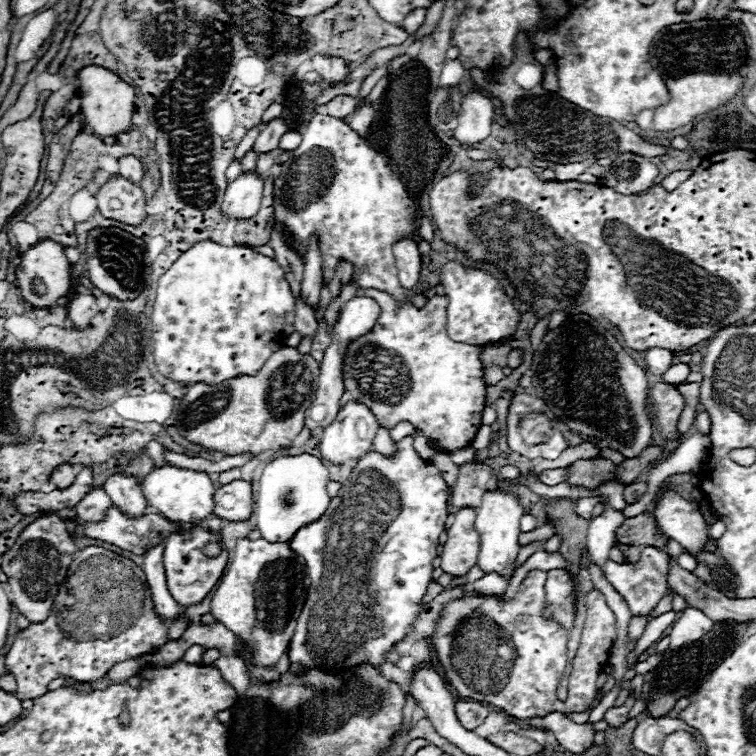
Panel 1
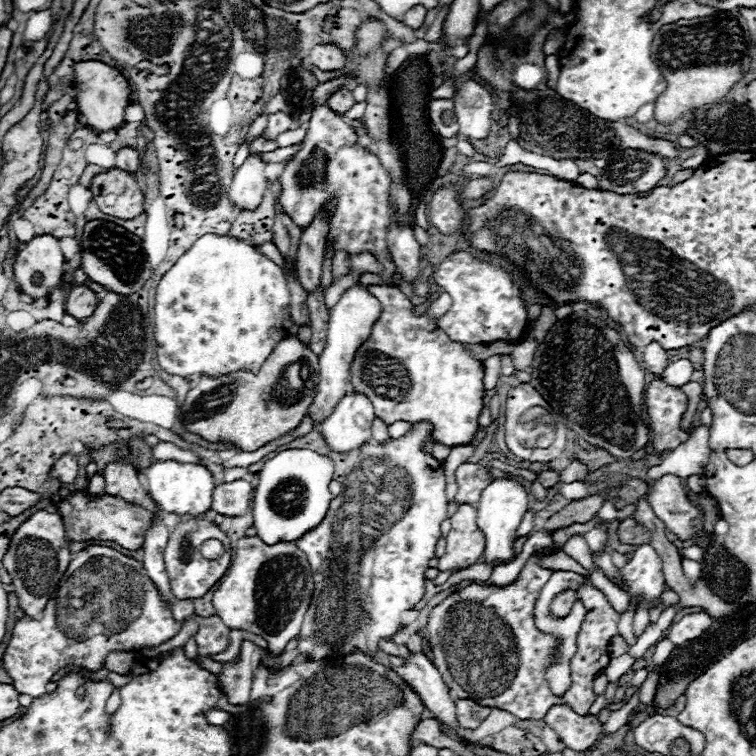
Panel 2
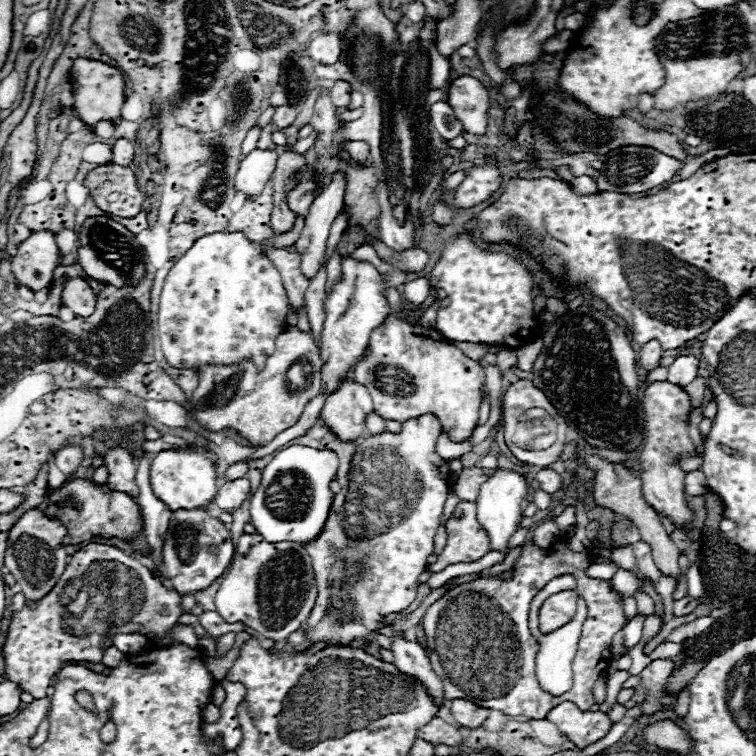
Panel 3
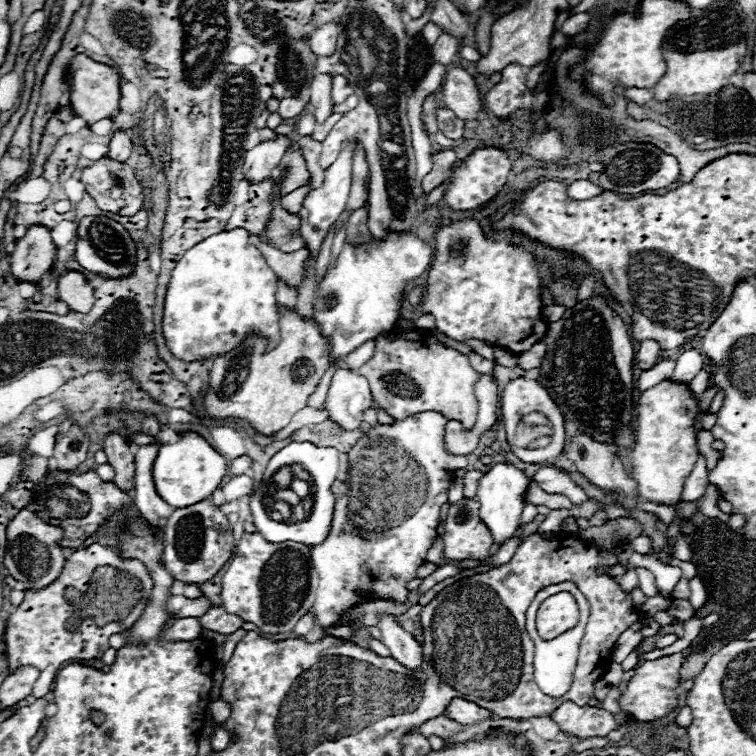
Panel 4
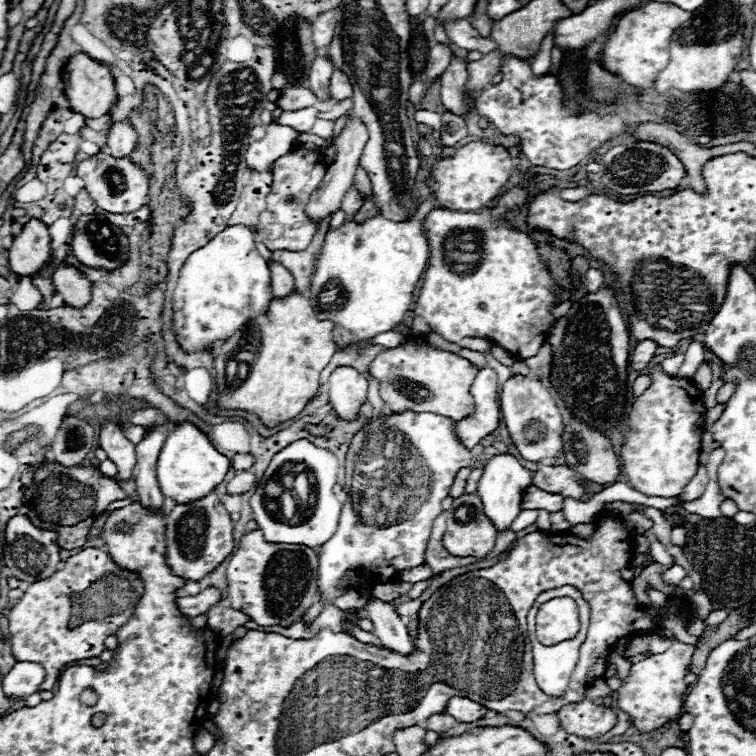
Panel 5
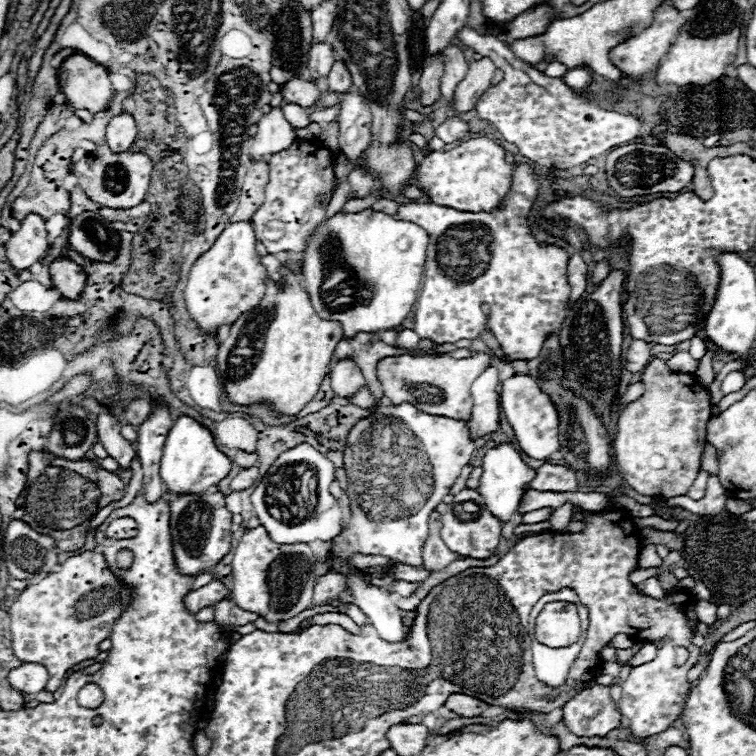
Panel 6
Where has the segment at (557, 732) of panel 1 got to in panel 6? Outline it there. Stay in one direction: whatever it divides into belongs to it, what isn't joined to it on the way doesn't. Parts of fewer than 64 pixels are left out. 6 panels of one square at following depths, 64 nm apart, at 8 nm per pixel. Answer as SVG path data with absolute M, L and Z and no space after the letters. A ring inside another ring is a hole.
M596 684L588 690L582 690L576 696L572 696L572 700L568 700L568 704L564 704L562 710L566 728L576 736L606 736L610 730L622 726L622 714L616 702L612 702L610 698L610 686Z

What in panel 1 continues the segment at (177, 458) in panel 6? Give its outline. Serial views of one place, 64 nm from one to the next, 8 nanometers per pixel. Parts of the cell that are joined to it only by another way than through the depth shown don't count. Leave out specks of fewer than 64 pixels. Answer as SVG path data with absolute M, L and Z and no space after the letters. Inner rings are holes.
M172 464L166 466L154 466L152 472L144 478L142 482L142 492L152 508L156 508L162 516L168 520L178 520L178 522L190 522L196 524L204 518L208 518L214 510L214 484L206 472L196 472L188 468L178 468Z

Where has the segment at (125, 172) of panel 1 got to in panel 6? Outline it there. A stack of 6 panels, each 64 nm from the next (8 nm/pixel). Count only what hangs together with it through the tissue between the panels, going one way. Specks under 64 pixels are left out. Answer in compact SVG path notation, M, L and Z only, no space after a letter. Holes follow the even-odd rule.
M120 112L110 118L106 126L106 144L110 146L112 152L124 152L132 146L136 140L136 120L128 112Z

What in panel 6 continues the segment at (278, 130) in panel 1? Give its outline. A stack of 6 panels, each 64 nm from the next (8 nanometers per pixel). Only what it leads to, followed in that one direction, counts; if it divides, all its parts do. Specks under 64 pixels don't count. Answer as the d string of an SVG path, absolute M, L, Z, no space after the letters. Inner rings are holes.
M294 76L284 86L286 102L294 102L294 104L298 104L302 108L312 106L320 98L320 94L322 94L322 90L318 88L318 84L314 80L304 80L300 76Z

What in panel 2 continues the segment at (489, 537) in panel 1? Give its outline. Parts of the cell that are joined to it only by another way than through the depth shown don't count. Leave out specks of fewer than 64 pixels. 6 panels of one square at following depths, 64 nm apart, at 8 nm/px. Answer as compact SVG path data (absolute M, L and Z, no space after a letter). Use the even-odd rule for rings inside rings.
M512 476L494 478L492 484L484 488L480 500L476 502L476 512L478 512L478 528L486 538L486 550L484 550L486 564L494 560L508 560L512 556L512 546L516 542L516 528L520 526L526 510L528 510L528 492L524 484L518 482L516 478Z

